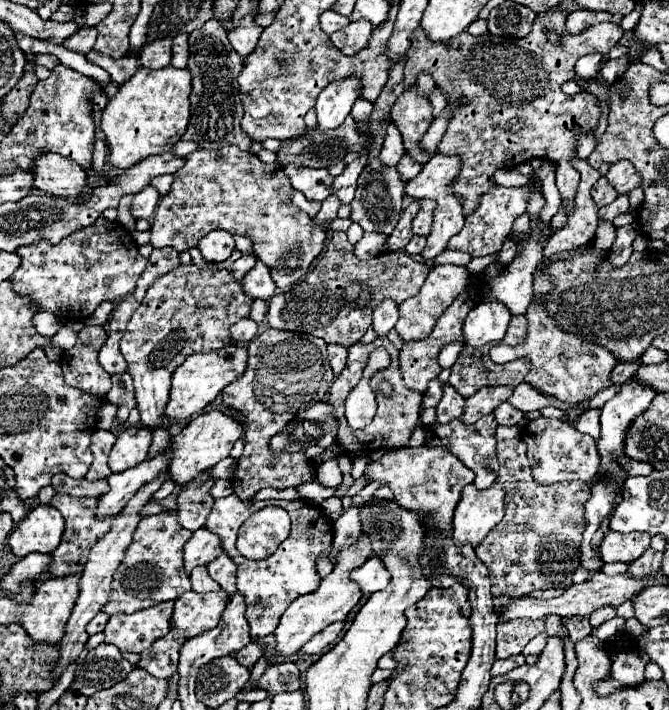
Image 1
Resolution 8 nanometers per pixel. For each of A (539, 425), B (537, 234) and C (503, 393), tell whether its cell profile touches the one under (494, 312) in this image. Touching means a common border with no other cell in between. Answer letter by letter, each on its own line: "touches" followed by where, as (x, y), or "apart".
A: apart
B: touches (500, 302)
C: apart

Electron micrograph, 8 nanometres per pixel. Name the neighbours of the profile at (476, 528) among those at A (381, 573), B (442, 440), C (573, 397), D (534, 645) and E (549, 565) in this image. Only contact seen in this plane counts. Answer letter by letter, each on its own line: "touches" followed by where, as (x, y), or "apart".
A: apart
B: touches (479, 488)
C: apart
D: apart
E: touches (503, 513)

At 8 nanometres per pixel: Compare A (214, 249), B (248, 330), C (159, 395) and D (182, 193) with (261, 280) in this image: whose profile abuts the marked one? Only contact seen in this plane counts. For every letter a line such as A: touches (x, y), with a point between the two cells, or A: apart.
A: apart
B: apart
C: touches (246, 291)
D: touches (270, 272)

